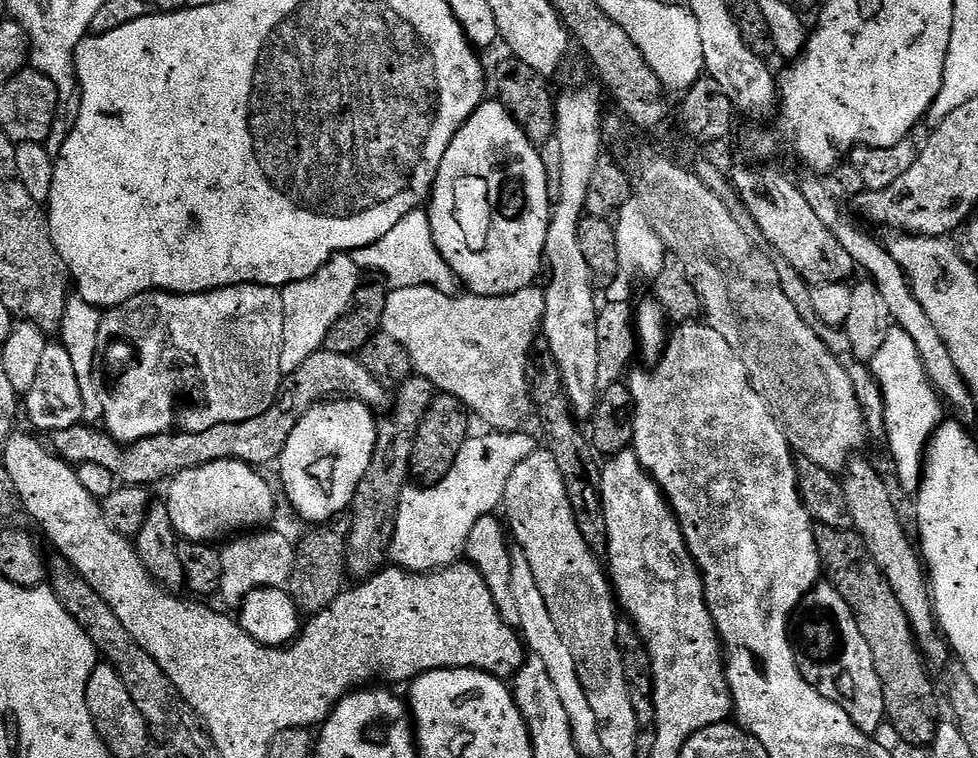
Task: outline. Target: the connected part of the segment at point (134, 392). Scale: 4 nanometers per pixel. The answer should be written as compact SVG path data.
M239 284L238 286L230 286L229 288L219 288L213 292L195 292L194 294L186 294L181 296L178 292L147 292L146 294L138 294L134 298L130 298L130 302L122 302L117 308L109 308L103 313L104 321L100 327L98 334L98 354L96 366L96 383L100 389L100 394L104 399L104 418L102 421L103 427L108 435L114 437L119 444L133 444L139 440L145 440L151 436L157 436L163 432L171 432L177 427L176 419L179 418L182 423L183 431L197 432L198 430L210 430L210 426L218 426L226 422L246 422L250 418L258 418L258 414L266 414L266 410L270 410L270 406L274 406L276 395L280 393L280 385L282 383L282 334L284 333L284 307L282 306L283 291L270 286L262 286L261 284Z

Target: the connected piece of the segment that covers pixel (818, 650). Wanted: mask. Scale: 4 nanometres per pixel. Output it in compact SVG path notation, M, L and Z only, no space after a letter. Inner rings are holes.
M818 582L804 597L802 608L800 625L794 628L796 665L802 678L818 690L822 698L846 710L859 732L872 734L886 720L882 682L878 682L870 646L866 646L866 638L862 638L862 630L858 630L858 622L854 622L846 598L838 594L834 585Z

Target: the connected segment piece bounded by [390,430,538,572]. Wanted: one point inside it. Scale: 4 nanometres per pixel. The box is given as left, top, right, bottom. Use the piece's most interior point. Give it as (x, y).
(433, 523)

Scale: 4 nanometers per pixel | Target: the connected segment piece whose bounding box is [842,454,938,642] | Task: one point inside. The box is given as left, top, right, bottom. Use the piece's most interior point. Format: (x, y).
(872, 514)

